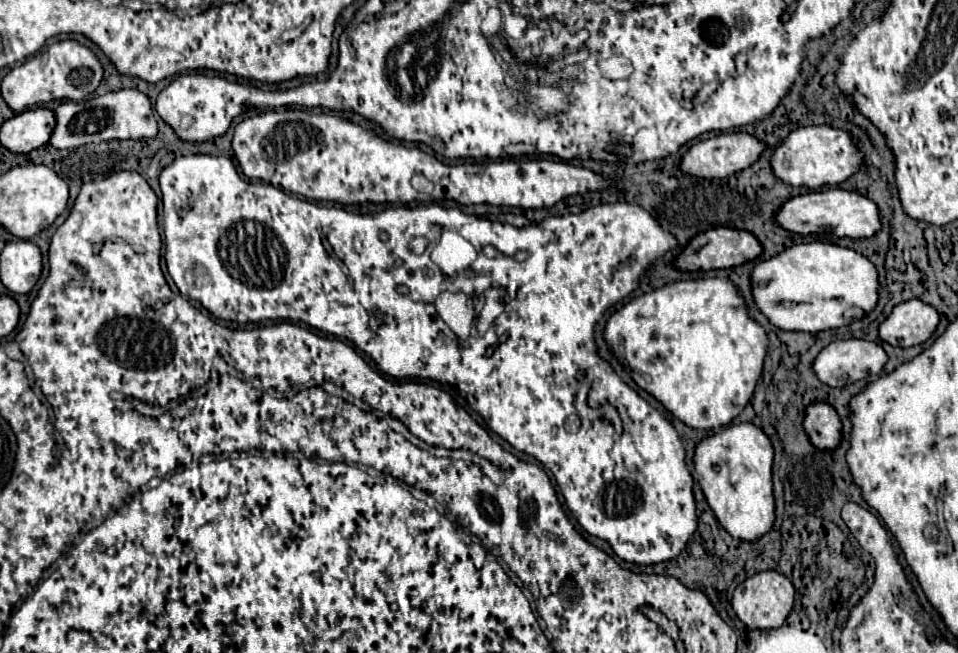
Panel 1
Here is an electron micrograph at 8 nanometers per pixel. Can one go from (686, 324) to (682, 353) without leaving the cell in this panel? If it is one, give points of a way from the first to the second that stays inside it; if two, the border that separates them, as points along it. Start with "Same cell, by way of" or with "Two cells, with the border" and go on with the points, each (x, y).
Same cell, by way of (684, 338)

